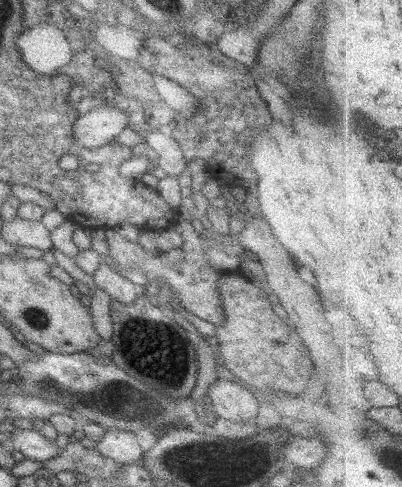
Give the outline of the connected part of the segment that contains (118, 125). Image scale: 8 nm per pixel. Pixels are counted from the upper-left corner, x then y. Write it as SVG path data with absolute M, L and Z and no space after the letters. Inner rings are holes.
M103 105L79 116L72 126L73 144L94 153L113 142L117 134L126 128L127 115L121 109Z

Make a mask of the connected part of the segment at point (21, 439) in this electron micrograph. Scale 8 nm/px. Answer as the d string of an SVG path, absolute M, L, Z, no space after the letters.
M14 428L11 432L12 450L21 452L24 458L44 462L59 454L59 448L54 441L41 436L33 429Z

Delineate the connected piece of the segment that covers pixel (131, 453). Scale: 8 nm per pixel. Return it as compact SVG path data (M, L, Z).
M105 430L96 443L96 449L119 464L133 464L142 458L142 452L133 432Z

